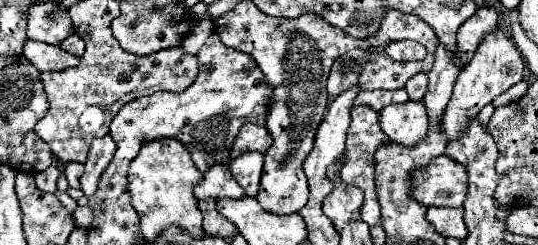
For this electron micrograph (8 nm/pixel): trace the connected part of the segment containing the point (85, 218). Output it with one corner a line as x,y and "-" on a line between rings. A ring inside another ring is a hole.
78,207
76,211
74,211
74,223
78,225
78,227
88,227
90,223
92,223
92,219
94,219
94,213
92,213
92,209
88,209
88,207

